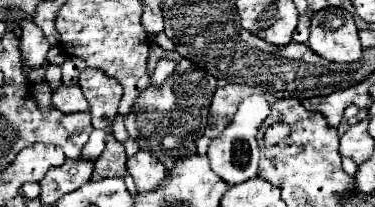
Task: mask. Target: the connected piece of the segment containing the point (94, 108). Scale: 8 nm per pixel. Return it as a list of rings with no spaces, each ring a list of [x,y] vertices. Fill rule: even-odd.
[[[85,68],[79,74],[79,86],[89,102],[93,128],[107,128],[117,114],[117,106],[123,94],[121,84],[105,76],[101,70]]]

